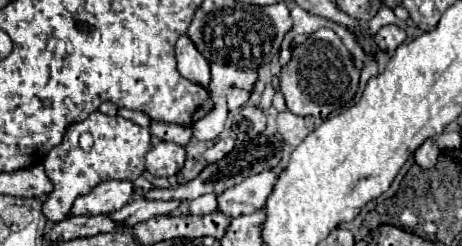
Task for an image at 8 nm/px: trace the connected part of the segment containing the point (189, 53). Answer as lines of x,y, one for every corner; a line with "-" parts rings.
182,34
176,42
176,60
178,60
178,70
184,78
208,86
212,76
210,76
210,64
208,60
196,50
194,42

